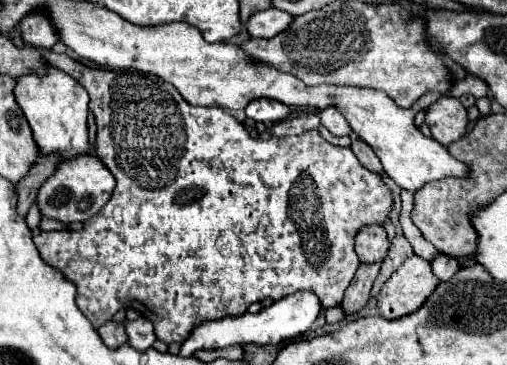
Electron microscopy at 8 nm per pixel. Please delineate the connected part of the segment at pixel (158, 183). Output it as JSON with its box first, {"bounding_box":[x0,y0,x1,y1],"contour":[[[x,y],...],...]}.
{"bounding_box":[33,49,393,345],"contour":[[[37,49],[37,51],[49,65],[65,71],[87,89],[91,97],[89,107],[93,109],[95,123],[97,123],[95,153],[117,179],[117,187],[109,203],[101,209],[101,213],[97,213],[97,217],[91,217],[81,231],[69,231],[69,229],[51,231],[51,233],[41,233],[33,239],[43,261],[59,269],[67,279],[71,279],[77,285],[79,309],[93,323],[95,329],[101,327],[105,321],[109,321],[119,309],[131,307],[143,313],[143,317],[155,325],[157,339],[169,345],[169,343],[181,343],[187,337],[189,329],[197,325],[197,321],[205,321],[209,317],[227,317],[227,315],[245,313],[251,303],[263,301],[265,297],[279,301],[289,293],[313,291],[319,297],[319,303],[323,309],[341,305],[343,293],[359,267],[359,257],[355,253],[355,235],[367,225],[383,225],[393,211],[393,195],[389,187],[383,183],[383,179],[377,173],[365,169],[351,149],[343,149],[327,143],[317,129],[305,131],[297,137],[271,137],[267,141],[253,139],[231,113],[219,107],[193,107],[177,93],[177,89],[173,89],[173,85],[165,85],[165,81],[161,81],[159,77],[145,77],[141,73],[129,73],[129,71],[117,73],[107,69],[91,69],[71,59],[69,55],[59,55],[51,49]]]}

